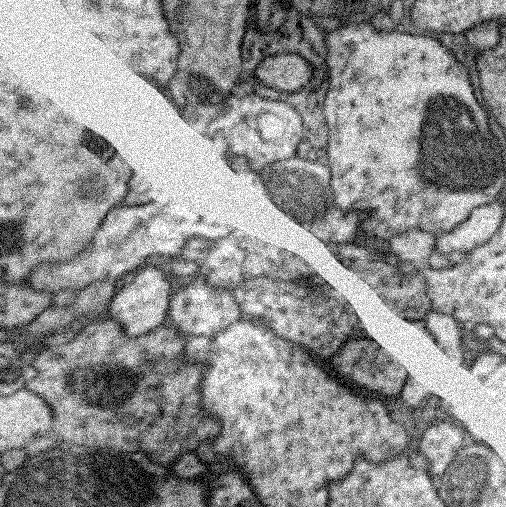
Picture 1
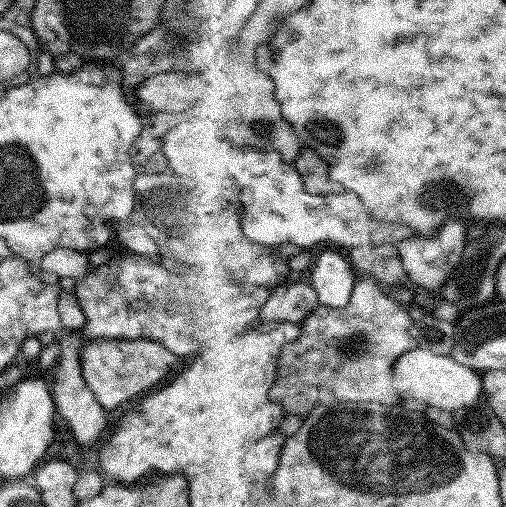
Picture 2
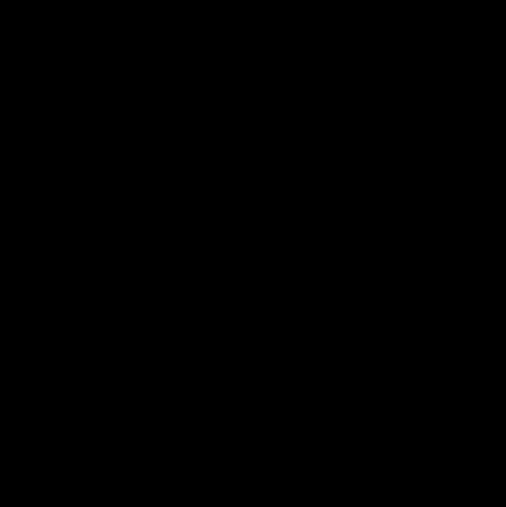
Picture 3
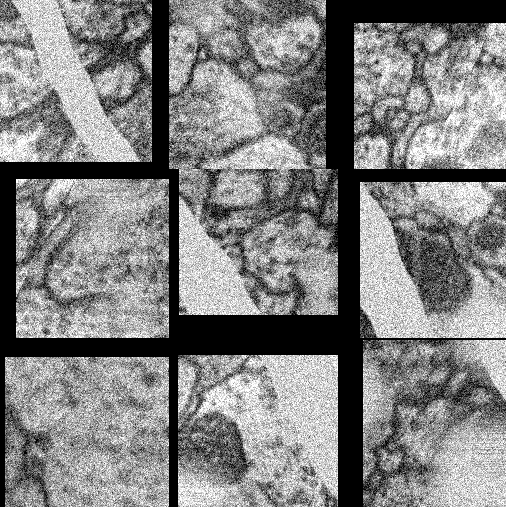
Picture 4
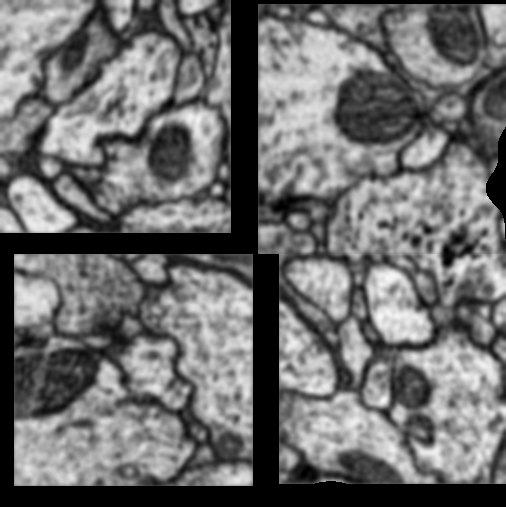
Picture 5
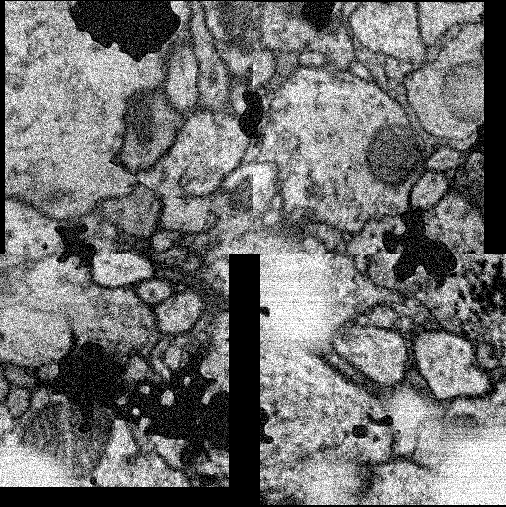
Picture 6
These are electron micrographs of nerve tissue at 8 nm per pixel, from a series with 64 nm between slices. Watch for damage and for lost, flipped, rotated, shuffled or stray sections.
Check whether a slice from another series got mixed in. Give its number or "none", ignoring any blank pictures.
none

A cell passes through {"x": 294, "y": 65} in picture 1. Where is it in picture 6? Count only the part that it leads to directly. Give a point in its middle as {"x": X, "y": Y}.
{"x": 256, "y": 70}

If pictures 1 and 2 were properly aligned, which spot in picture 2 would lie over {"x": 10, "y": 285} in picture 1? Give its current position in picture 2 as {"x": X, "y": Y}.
{"x": 437, "y": 242}

